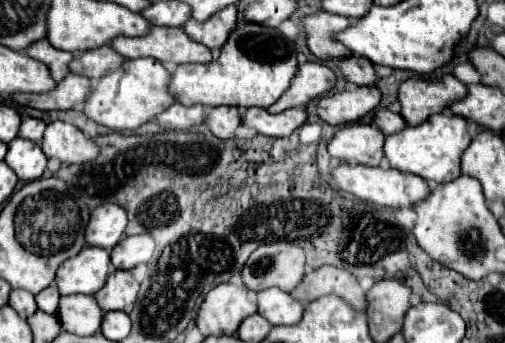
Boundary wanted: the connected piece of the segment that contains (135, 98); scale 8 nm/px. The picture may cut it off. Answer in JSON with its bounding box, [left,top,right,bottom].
[83,58,173,130]

